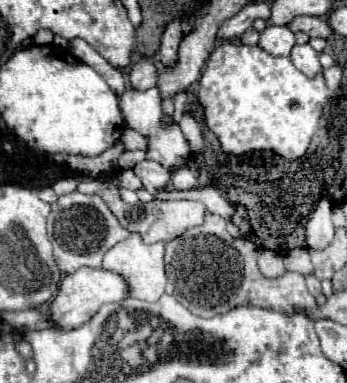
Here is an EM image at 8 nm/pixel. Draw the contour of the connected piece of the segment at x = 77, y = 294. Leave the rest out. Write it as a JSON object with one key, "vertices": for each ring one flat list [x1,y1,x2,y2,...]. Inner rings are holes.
{"vertices":[[82,267,76,273,64,277,56,299,50,305,50,319,60,329,76,329,82,323,86,323,92,315,96,315,102,305,122,301,128,297,128,293,130,293,130,287,122,275,118,275,114,271,106,271,106,269]]}

